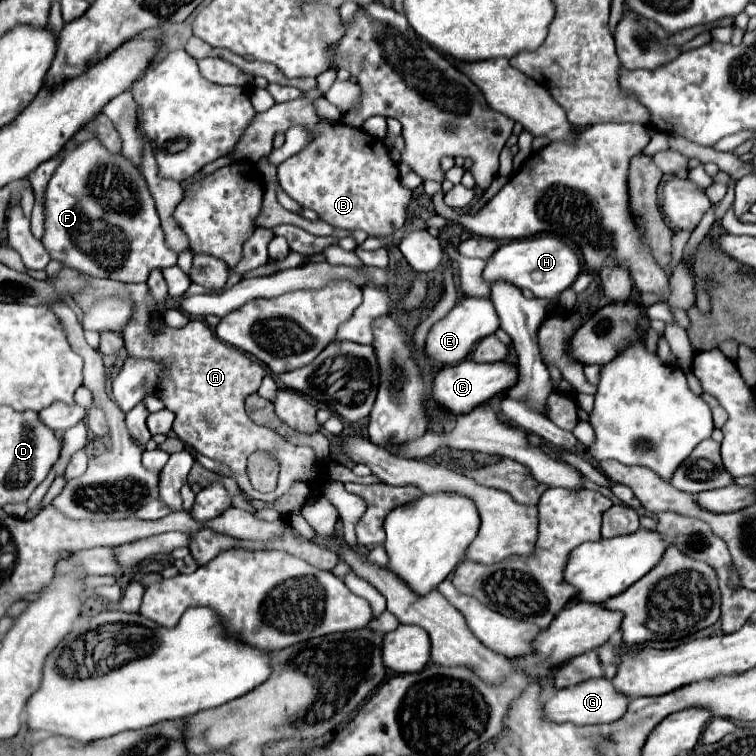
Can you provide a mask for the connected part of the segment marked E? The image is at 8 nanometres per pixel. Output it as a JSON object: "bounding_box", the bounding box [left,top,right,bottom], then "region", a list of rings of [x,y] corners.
{"bounding_box":[425,298,499,366],"region":[[[463,298],[463,302],[457,302],[445,318],[441,318],[439,322],[431,326],[427,340],[425,340],[425,354],[433,362],[443,364],[443,366],[457,364],[471,354],[475,342],[493,334],[497,328],[499,328],[499,318],[489,298]]]}

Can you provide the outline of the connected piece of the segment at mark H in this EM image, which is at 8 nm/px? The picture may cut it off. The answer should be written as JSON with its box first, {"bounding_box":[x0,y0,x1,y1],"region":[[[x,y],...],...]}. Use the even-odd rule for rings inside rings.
{"bounding_box":[483,236,581,298],"region":[[[535,236],[529,240],[513,240],[501,244],[487,260],[483,280],[487,284],[501,280],[517,286],[519,290],[527,288],[537,298],[555,298],[573,284],[579,270],[581,270],[581,258],[565,242],[553,236]]]}

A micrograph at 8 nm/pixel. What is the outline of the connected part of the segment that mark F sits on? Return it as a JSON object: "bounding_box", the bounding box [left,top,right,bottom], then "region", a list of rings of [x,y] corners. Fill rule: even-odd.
{"bounding_box":[41,138,177,282],"region":[[[99,138],[85,140],[71,152],[61,152],[61,162],[45,190],[45,236],[41,242],[53,260],[59,260],[65,266],[81,270],[89,276],[119,282],[145,282],[149,270],[177,264],[177,254],[165,246],[155,200],[141,170],[123,154],[109,152]]]}

